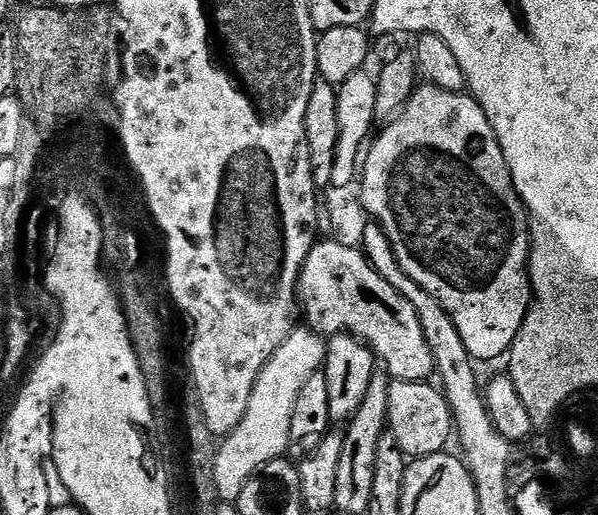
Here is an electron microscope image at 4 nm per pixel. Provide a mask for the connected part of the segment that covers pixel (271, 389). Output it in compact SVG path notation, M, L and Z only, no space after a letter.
M313 338L286 342L271 355L269 362L262 368L243 420L233 429L232 434L224 439L225 446L223 442L217 456L216 478L221 492L240 490L241 483L259 467L270 462L272 458L282 457L290 449L289 433L291 416L295 412L295 400L303 384L325 365L326 343Z

